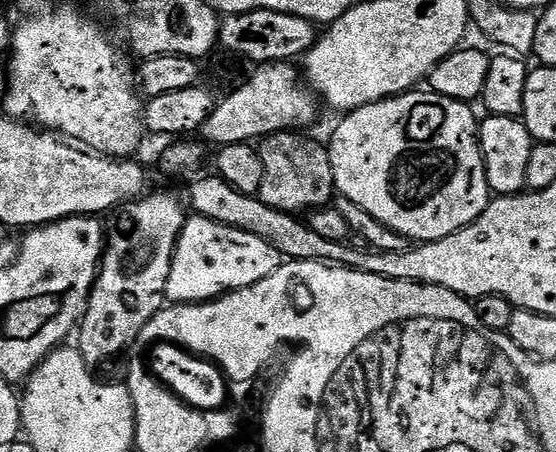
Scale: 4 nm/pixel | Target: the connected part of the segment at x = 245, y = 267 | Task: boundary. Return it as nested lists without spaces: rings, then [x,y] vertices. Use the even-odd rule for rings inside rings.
[[[193,215],[186,220],[185,230],[177,241],[164,296],[173,303],[216,301],[227,293],[260,283],[282,264],[281,254],[275,247],[271,247],[271,243],[259,239],[259,235],[251,235],[247,231],[239,231],[235,227]]]

